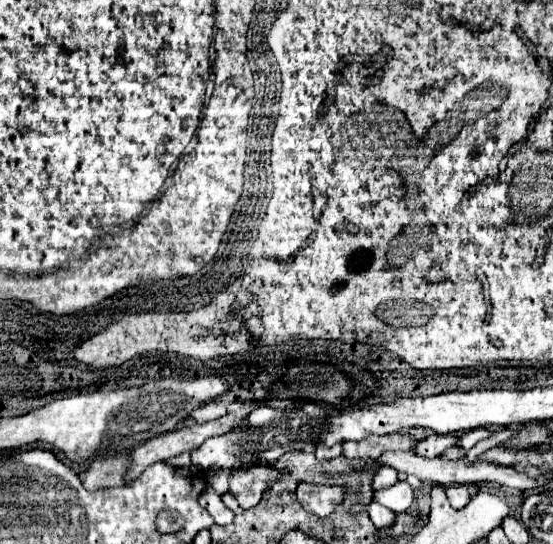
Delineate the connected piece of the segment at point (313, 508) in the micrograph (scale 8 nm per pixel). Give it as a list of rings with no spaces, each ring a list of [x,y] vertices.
[[[301,483],[297,489],[297,499],[307,513],[317,517],[327,517],[341,503],[346,489],[341,486],[307,485]]]

